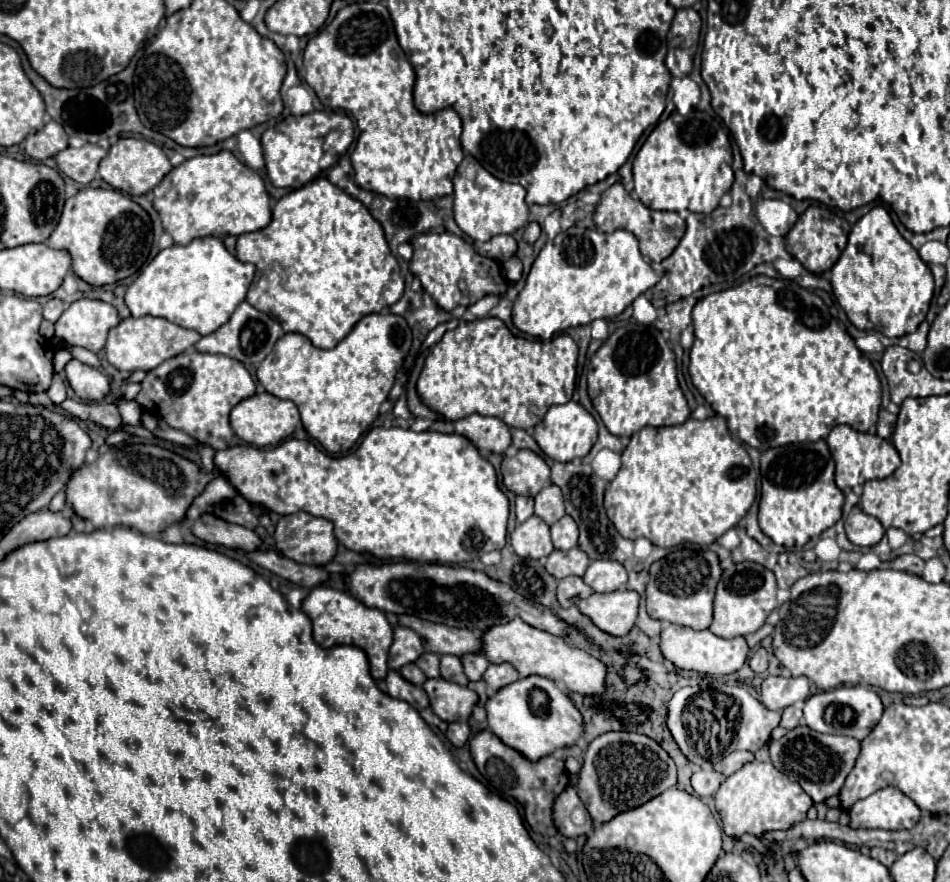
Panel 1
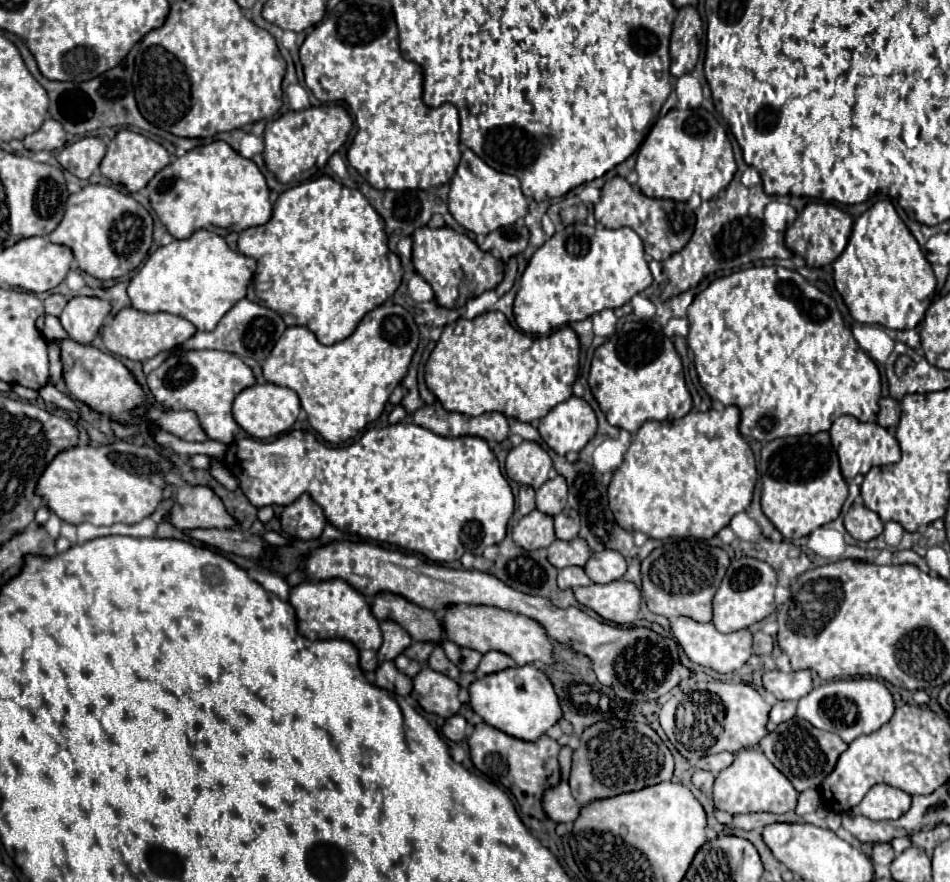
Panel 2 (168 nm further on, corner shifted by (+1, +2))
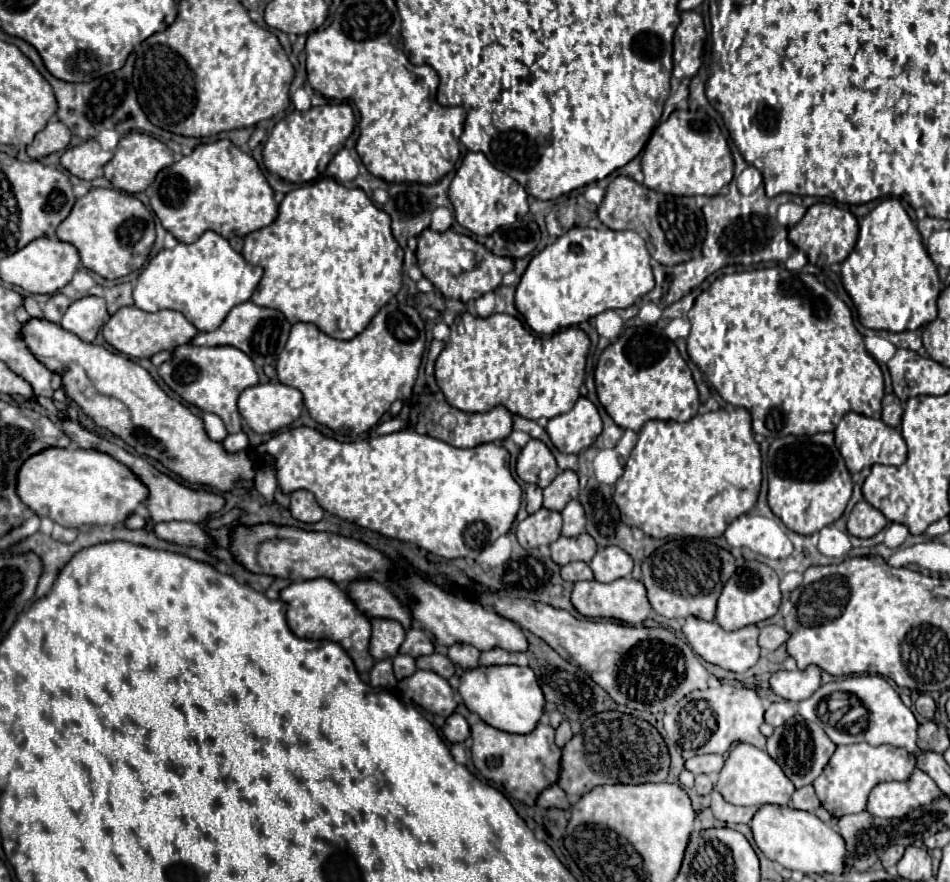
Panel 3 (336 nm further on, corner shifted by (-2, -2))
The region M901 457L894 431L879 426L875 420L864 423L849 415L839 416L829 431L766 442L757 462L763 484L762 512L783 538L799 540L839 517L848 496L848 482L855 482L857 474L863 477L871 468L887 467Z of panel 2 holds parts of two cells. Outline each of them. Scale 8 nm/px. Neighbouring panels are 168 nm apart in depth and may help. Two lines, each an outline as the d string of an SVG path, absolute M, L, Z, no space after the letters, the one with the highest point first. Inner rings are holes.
M839 416L828 433L831 445L837 452L841 475L846 482L855 482L857 474L863 477L873 467L884 468L901 460L902 452L894 431L879 426L875 420L864 423L853 416Z
M828 431L766 442L760 458L757 467L763 484L761 509L783 538L799 540L839 517L848 496L848 482L841 475Z

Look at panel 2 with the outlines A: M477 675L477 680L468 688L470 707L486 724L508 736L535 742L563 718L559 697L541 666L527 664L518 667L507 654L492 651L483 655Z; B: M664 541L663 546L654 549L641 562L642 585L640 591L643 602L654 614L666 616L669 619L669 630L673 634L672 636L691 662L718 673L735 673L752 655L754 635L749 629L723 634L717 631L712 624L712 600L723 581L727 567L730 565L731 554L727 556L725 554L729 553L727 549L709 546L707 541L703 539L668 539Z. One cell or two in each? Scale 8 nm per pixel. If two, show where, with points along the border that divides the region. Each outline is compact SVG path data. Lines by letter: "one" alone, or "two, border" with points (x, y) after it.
A: two, border (517, 667), (509, 667), (506, 670), (496, 671), (493, 674), (478, 676)
B: two, border (669, 620), (676, 616), (685, 615), (697, 621), (711, 622)

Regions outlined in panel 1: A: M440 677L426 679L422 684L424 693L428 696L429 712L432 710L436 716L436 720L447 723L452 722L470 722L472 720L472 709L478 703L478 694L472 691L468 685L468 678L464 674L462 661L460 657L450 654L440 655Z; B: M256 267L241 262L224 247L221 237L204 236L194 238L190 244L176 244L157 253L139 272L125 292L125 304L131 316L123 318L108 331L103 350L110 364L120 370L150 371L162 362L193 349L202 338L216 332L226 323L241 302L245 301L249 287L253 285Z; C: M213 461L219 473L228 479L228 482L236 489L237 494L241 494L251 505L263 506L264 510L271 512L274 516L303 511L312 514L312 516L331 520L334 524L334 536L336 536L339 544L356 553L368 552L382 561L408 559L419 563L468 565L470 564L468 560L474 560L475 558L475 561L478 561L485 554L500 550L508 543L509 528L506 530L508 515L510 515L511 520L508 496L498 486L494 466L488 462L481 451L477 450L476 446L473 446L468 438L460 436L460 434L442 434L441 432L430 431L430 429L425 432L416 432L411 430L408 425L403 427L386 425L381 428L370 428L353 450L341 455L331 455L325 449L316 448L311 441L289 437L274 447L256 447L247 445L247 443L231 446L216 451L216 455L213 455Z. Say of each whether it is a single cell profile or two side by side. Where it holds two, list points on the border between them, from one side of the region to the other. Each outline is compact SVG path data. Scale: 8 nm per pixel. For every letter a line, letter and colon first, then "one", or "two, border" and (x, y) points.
A: two, border (440, 677), (453, 681), (466, 686)
B: two, border (131, 315), (136, 317), (142, 315), (165, 317), (183, 327), (195, 329), (202, 335)
C: one

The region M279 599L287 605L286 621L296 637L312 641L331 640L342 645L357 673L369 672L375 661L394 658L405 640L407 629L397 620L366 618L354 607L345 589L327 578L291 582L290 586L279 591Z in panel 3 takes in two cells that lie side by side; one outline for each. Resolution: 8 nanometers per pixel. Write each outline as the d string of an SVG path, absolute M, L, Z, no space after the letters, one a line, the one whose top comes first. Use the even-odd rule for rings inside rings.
M327 578L291 582L290 586L279 591L279 599L287 605L286 621L296 637L312 641L331 640L342 645L346 655L352 659L357 673L371 670L375 661L369 651L369 618L354 607L354 602L348 598L343 587Z
M369 618L369 621L371 625L369 651L373 660L394 658L405 640L407 629L397 620L388 618Z

